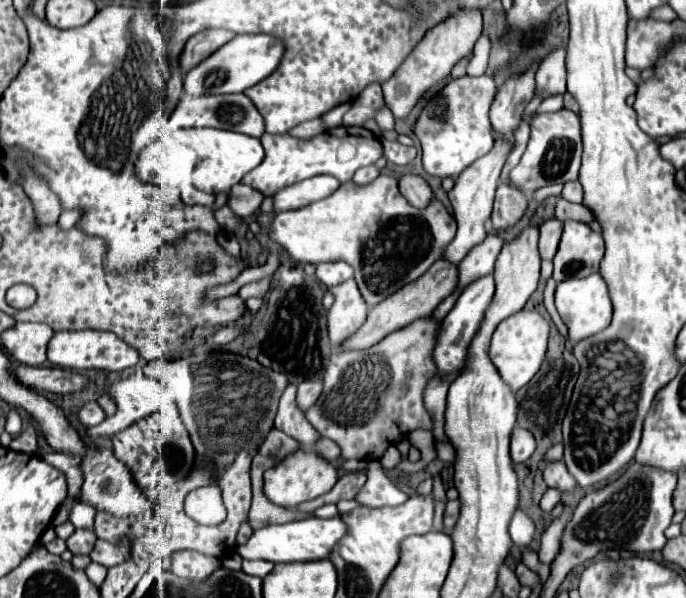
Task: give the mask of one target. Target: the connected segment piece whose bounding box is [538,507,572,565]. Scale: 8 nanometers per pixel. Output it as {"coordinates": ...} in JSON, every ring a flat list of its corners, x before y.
{"coordinates":[[564,507,564,513,562,517,554,519,552,525,546,529,546,533,542,535,542,545,540,545,540,551,538,551,538,557,540,557,540,563,552,563,554,557,558,555,560,551,560,539,562,539,562,531,566,527,566,523,570,521,572,517,572,509,570,507]]}

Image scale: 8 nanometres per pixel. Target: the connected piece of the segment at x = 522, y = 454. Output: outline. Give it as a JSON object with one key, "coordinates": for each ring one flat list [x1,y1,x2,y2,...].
{"coordinates":[[516,427,510,439,510,455,514,463,524,463,526,459,532,457,532,453,536,451,536,441,534,435,522,427]]}

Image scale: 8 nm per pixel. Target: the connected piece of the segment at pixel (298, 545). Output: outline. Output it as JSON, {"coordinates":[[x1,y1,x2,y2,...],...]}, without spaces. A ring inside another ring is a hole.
{"coordinates":[[306,517,302,521,292,521,284,525,268,525,252,533,246,545,236,547,236,553,244,559,264,559,272,563,292,563,292,561,316,561,326,559,332,551,332,547,348,533,346,523,342,517,332,519,318,519,318,517]]}

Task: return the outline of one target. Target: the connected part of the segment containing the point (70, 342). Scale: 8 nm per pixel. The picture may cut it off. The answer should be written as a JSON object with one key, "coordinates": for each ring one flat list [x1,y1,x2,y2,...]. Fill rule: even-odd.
{"coordinates":[[58,331,48,343,48,361,52,365,64,367,64,369,106,369,106,371,122,371,140,361,140,355,134,347,126,345,122,339,118,339,114,333,108,331]]}

